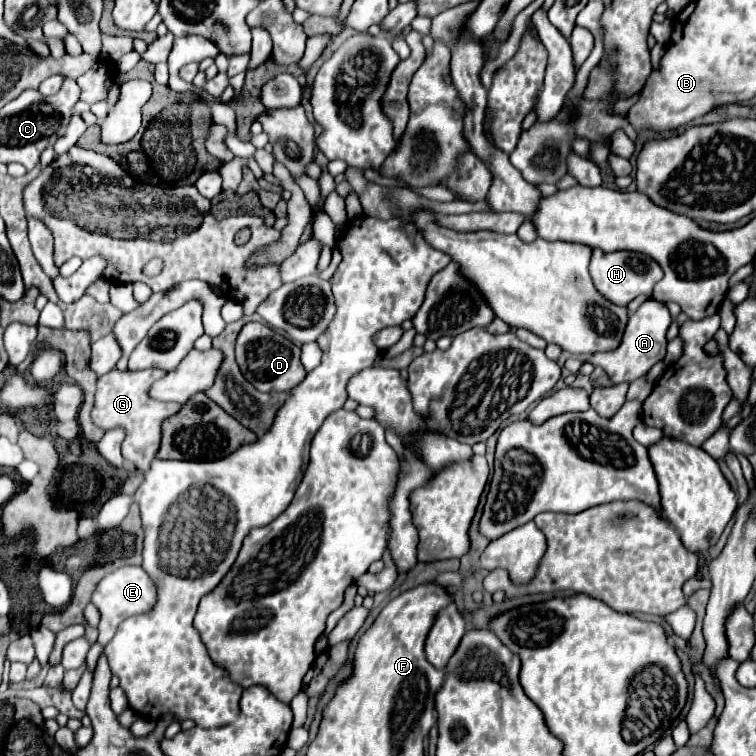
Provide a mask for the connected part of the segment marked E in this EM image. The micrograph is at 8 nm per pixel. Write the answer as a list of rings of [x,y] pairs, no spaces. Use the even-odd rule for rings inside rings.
[[[124,566],[120,570],[108,574],[98,584],[96,592],[92,594],[92,602],[98,606],[98,610],[102,614],[102,620],[98,624],[98,630],[100,630],[98,642],[100,642],[100,646],[106,646],[114,638],[120,622],[124,622],[132,614],[146,614],[148,610],[152,610],[152,606],[156,604],[156,584],[152,582],[152,578],[148,578],[148,574],[142,566]]]

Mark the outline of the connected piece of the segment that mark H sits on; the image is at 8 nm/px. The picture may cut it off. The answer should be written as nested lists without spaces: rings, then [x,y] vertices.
[[[594,248],[592,260],[590,260],[590,276],[594,280],[596,290],[604,298],[608,298],[614,304],[626,306],[640,294],[646,294],[646,296],[652,294],[654,284],[662,278],[662,268],[646,254],[638,254],[638,252],[610,252],[610,254],[606,254],[606,252]]]

